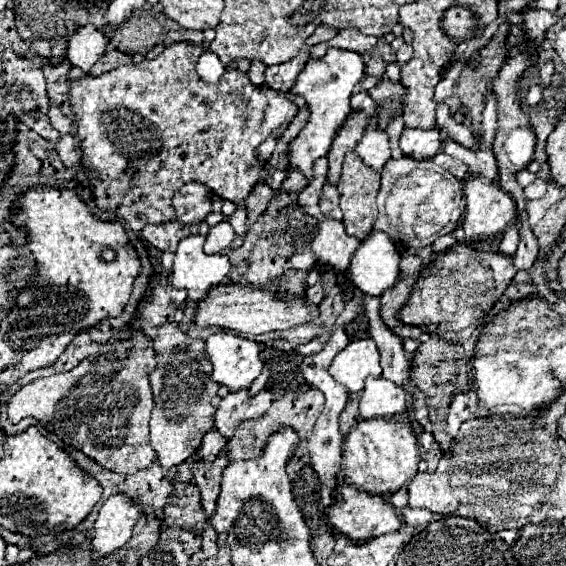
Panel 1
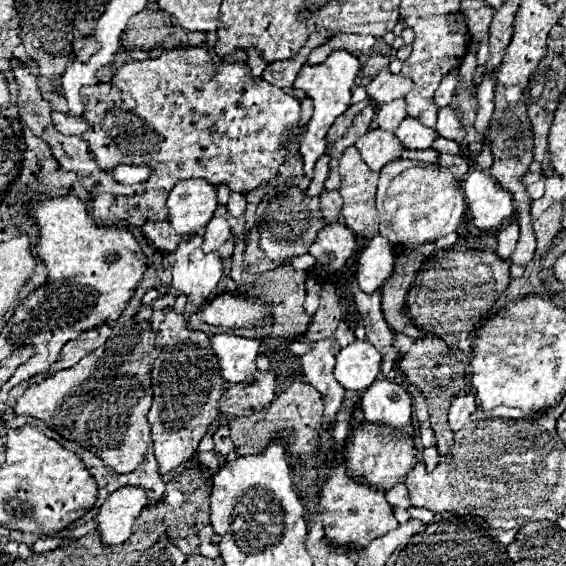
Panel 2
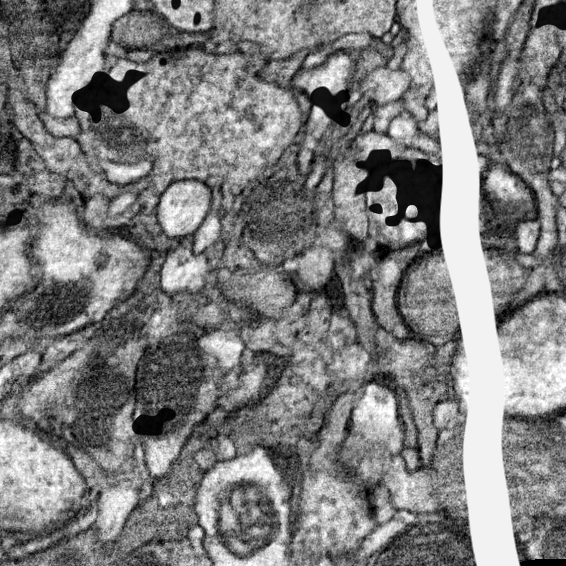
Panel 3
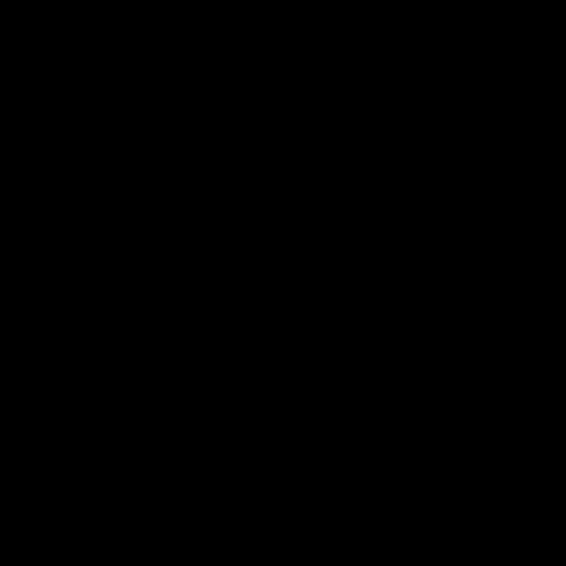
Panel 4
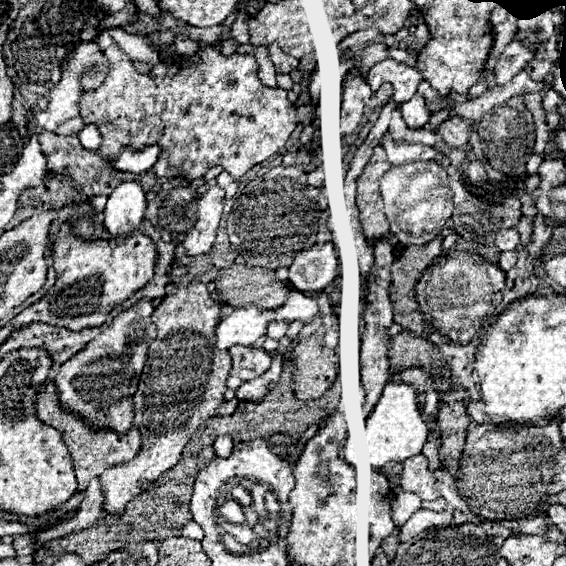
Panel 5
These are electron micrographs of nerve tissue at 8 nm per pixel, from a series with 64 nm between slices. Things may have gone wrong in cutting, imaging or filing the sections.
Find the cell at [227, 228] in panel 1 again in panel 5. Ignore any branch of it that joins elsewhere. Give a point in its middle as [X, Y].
[203, 216]

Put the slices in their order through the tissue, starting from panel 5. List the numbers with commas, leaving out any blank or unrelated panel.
5, 3, 2, 1

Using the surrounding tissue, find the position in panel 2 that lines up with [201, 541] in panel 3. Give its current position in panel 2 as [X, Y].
[210, 540]

